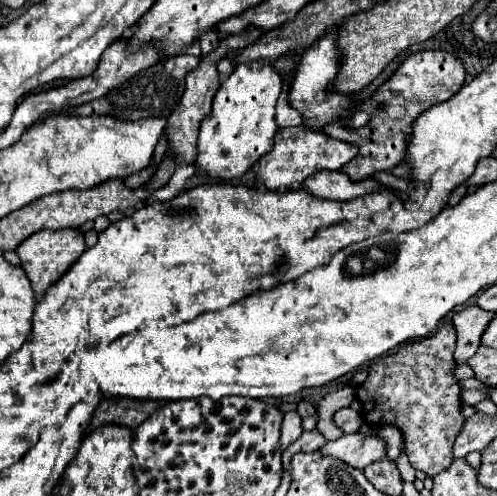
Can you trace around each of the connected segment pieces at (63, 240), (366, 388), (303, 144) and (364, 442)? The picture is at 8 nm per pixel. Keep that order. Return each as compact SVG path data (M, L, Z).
M60 229L60 231L38 231L16 247L16 255L22 261L22 269L26 271L36 297L42 297L44 291L56 283L68 267L84 253L84 235L78 229Z
M446 323L438 327L432 335L420 339L420 341L408 341L396 347L396 351L388 353L386 357L380 357L372 361L368 367L368 379L360 385L356 397L362 403L362 417L368 423L390 423L404 433L406 439L406 453L414 469L424 471L426 475L434 477L450 467L452 463L452 447L454 439L460 433L464 425L464 417L460 413L462 401L460 401L460 385L456 377L452 375L454 363L454 343L456 343L456 331L452 323Z
M284 127L278 129L274 147L258 161L258 175L256 179L266 185L266 189L290 189L294 185L302 185L306 177L316 171L340 171L350 159L358 155L358 147L352 143L336 141L324 133L316 133L308 127Z
M348 433L336 441L328 441L320 451L324 455L332 455L356 469L364 469L366 465L380 461L386 457L386 441L378 435L364 433Z

